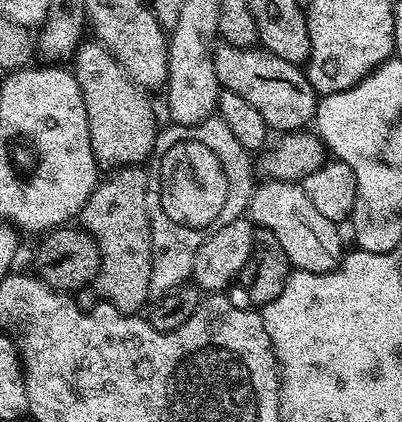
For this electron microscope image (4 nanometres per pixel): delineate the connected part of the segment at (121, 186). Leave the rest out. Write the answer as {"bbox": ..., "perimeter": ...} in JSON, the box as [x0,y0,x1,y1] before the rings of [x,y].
{"bbox":[79,164,153,316],"perimeter":[[[138,164],[118,169],[112,174],[115,175],[106,182],[105,179],[98,181],[97,187],[81,210],[79,222],[101,249],[101,267],[95,279],[100,297],[110,302],[122,314],[133,316],[151,298],[149,281],[153,249],[147,212],[149,172],[144,165]]]}

